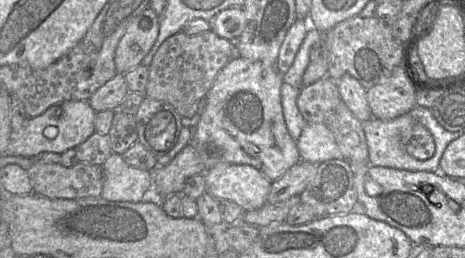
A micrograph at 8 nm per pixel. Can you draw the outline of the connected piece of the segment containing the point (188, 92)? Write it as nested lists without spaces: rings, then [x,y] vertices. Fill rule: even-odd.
[[[211,29],[197,35],[178,32],[168,37],[155,53],[148,67],[148,83],[144,94],[148,98],[171,105],[181,117],[191,118],[195,115],[200,100],[209,92],[216,76],[234,55],[235,43],[218,36]]]

